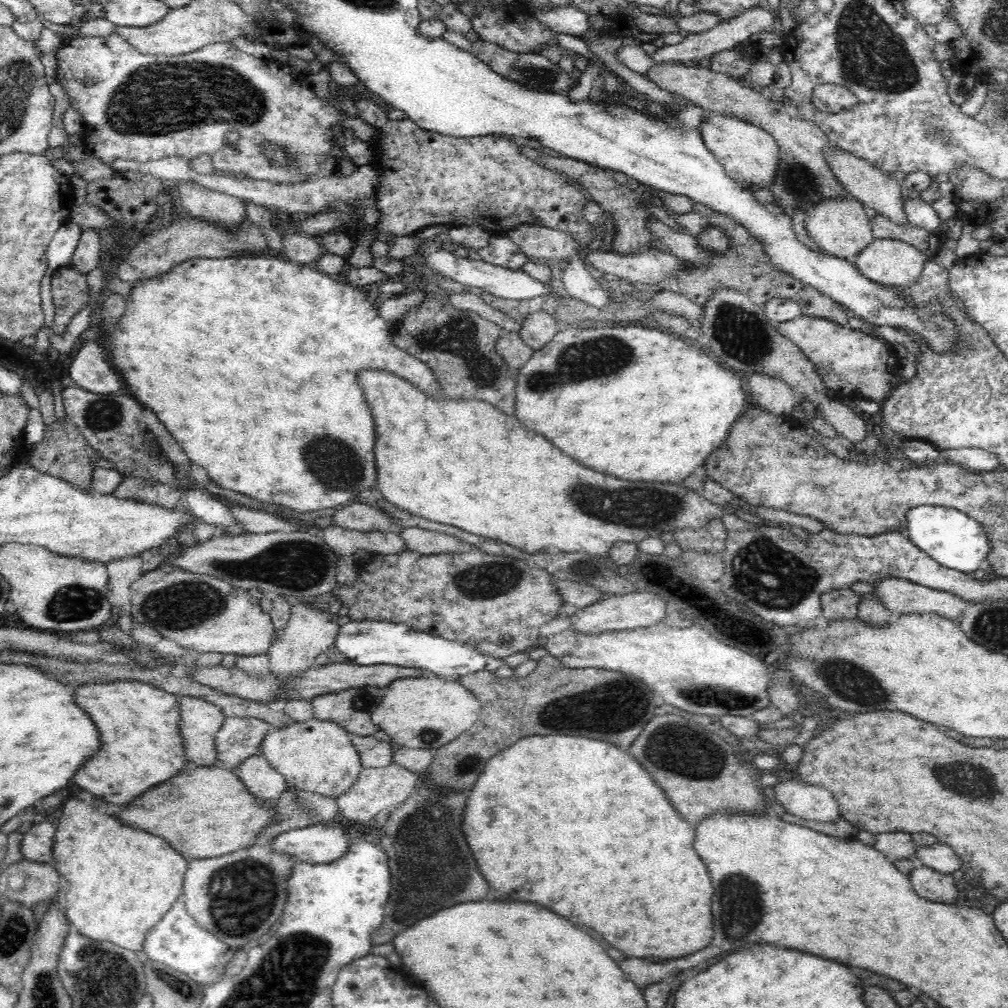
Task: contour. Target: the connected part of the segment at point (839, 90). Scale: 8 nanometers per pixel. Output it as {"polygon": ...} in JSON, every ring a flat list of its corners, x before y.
{"polygon":[[822,83,813,88,811,100,820,113,852,111,857,98,851,90,834,83]]}

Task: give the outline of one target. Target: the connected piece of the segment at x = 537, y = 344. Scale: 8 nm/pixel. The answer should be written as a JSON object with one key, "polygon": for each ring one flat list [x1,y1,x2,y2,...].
{"polygon":[[534,311,526,315,521,324,521,338,534,351,544,348,559,332,561,323,546,311]]}

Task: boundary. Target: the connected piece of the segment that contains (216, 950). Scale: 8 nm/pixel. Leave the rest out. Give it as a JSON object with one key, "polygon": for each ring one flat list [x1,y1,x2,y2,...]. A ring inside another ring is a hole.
{"polygon":[[180,895,166,911,162,918,146,931,142,942,142,951,148,958,162,961,176,971,183,972,202,986,220,980,224,975,226,964,232,960,235,948,228,947,213,932,206,930,190,915,183,895]]}

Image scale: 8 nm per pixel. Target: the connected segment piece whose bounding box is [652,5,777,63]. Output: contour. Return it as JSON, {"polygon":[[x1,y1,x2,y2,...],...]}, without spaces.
{"polygon":[[766,5,751,8,749,11,744,12,744,14,736,16,736,18,721,21,705,32,690,33,678,44,664,45,652,54,652,59,657,63,704,59,716,52,734,49,748,40,750,36,760,32,772,32,776,22]]}

